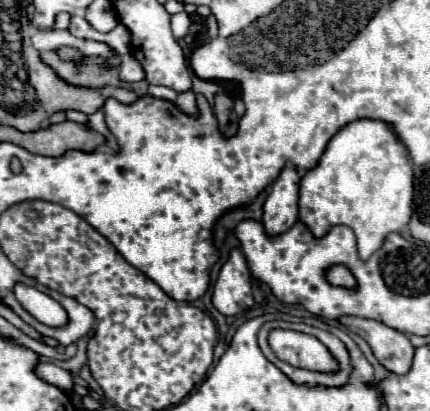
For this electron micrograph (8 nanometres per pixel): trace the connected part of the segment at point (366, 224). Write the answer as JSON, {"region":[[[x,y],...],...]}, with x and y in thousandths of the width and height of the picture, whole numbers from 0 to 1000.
{"region":[[[844,287],[844,292],[826,292],[826,297],[807,302],[798,316],[788,316],[788,321],[770,336],[770,345],[765,345],[760,365],[751,370],[751,380],[747,380],[737,409],[709,418],[709,428],[700,433],[700,462],[695,462],[695,540],[705,540],[733,579],[751,579],[774,550],[793,550],[793,545],[798,545],[798,550],[812,550],[812,555],[826,564],[826,574],[830,574],[830,613],[835,613],[835,628],[840,628],[840,633],[858,633],[863,618],[877,613],[877,608],[891,599],[891,584],[895,584],[909,564],[928,564],[933,555],[942,555],[942,550],[951,545],[951,530],[956,530],[956,496],[960,496],[960,404],[951,399],[942,355],[923,341],[923,331],[914,326],[914,316],[909,316],[905,302],[881,297],[881,292],[853,292],[853,287]]]}

